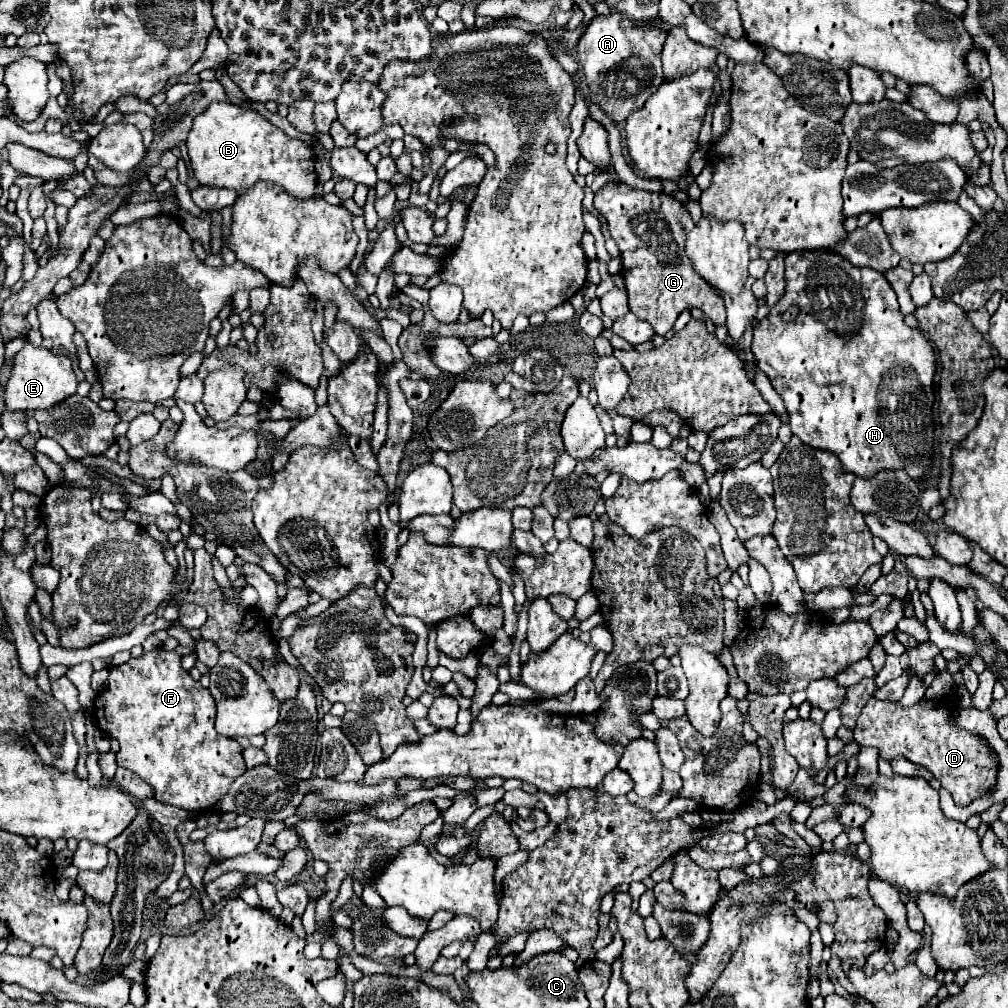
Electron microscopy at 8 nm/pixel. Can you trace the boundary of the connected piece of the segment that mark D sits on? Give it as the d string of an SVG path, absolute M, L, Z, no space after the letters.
M870 698L864 706L858 724L854 728L854 740L860 746L878 748L884 760L904 756L906 760L928 768L942 788L946 788L958 806L968 806L972 800L982 798L996 786L998 780L998 756L984 742L980 734L968 732L956 724L952 698L926 700L922 698L914 706L900 706L896 702L884 702Z

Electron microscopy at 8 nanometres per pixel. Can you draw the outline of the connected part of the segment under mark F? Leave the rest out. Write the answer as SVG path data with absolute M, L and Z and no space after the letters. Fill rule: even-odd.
M156 648L126 664L112 666L104 692L96 696L94 720L98 728L120 742L116 764L138 774L154 788L154 798L184 810L210 810L228 792L232 782L246 772L242 748L234 738L222 736L214 728L216 704L212 694L200 686L180 664L180 656L172 650Z

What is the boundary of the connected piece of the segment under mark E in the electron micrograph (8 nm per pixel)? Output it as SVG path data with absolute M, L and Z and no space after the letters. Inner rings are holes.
M26 342L26 346L16 354L16 364L12 378L6 384L4 400L10 410L46 410L76 394L76 388L78 380L74 374L74 364L66 356L56 356L46 348L34 348Z

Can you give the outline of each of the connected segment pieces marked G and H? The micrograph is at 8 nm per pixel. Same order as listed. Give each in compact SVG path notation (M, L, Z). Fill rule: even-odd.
M608 182L594 194L594 208L606 216L608 230L620 248L630 312L646 320L660 336L672 330L676 318L686 308L702 308L708 320L726 324L726 310L720 293L694 272L690 258L684 252L686 236L694 228L694 222L682 202L664 192L652 194L634 190L626 184Z
M810 250L810 252L790 252L784 258L786 264L786 288L780 302L770 308L768 316L754 326L754 340L752 340L752 354L756 358L756 366L770 378L774 390L782 396L788 416L790 416L790 428L792 434L810 444L818 450L832 450L838 460L842 462L842 468L846 472L852 472L856 476L868 478L874 476L880 470L906 470L914 480L922 478L922 474L932 464L932 446L934 446L934 422L932 422L932 404L934 404L934 392L920 388L920 392L910 392L912 384L932 384L934 380L934 350L932 344L920 334L918 328L910 328L904 324L904 316L900 314L898 300L894 296L894 290L890 284L886 284L886 278L882 272L874 268L858 268L850 264L840 254L834 254L830 250ZM792 304L798 306L798 316L794 322L784 322L782 312L788 310Z

